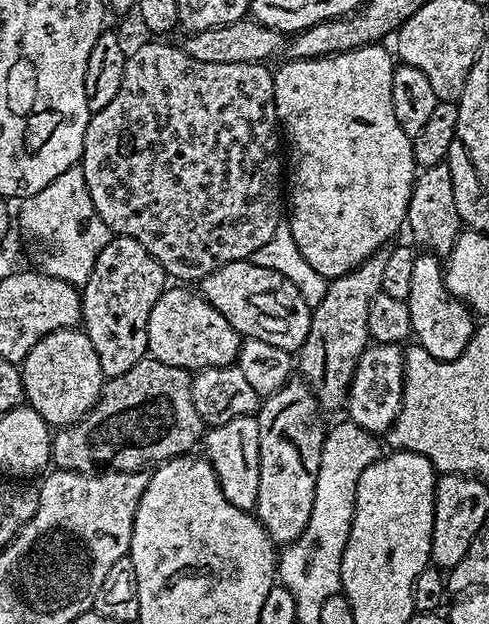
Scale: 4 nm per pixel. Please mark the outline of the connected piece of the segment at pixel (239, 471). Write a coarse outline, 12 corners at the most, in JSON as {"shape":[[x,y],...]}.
{"shape":[[254,415],[203,434],[219,488],[252,511],[259,496],[259,424]]}

